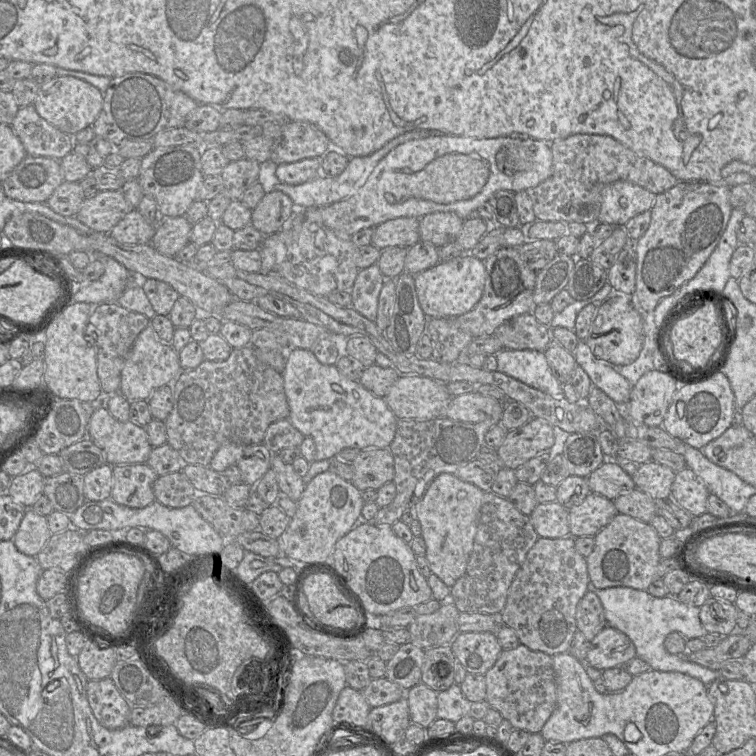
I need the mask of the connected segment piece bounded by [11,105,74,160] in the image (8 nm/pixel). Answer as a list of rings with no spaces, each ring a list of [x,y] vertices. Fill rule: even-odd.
[[[33,105],[20,107],[11,127],[29,156],[61,160],[74,147],[74,137],[48,123]]]

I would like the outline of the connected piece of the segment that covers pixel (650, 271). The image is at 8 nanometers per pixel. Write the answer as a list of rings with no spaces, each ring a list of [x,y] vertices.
[[[679,181],[669,190],[656,195],[650,225],[635,242],[637,254],[635,295],[640,307],[654,312],[657,304],[691,280],[708,260],[724,233],[733,210],[729,186],[717,186],[701,181]]]

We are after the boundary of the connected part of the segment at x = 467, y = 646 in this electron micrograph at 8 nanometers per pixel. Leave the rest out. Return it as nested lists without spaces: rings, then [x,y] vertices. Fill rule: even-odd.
[[[462,632],[450,643],[457,661],[468,673],[485,673],[495,664],[502,647],[496,633]]]

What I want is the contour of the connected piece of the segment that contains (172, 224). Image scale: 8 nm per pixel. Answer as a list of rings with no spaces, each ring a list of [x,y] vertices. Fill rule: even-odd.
[[[185,216],[160,219],[151,244],[159,253],[175,257],[190,242],[192,230],[193,225]]]

